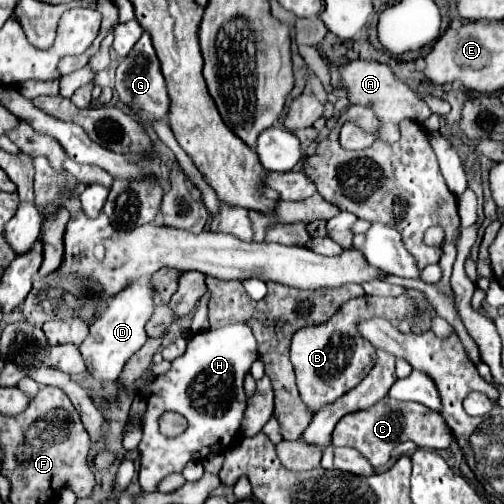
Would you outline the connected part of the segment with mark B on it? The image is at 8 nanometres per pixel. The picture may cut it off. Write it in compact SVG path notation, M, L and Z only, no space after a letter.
M363 295L347 301L329 321L315 327L305 327L295 333L291 343L291 363L297 375L299 395L313 415L321 411L321 407L325 407L327 403L339 399L339 395L345 395L349 389L359 385L373 367L375 347L357 333L357 323L361 319L369 319L375 315L395 323L407 315L417 315L417 311L407 295L399 295L399 297Z

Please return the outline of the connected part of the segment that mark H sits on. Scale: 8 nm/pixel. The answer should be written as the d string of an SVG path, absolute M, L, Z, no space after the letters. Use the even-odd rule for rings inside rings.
M231 323L227 327L195 333L189 337L185 355L177 357L167 373L139 389L147 401L147 411L143 415L143 439L139 443L141 491L157 491L157 483L163 477L179 473L189 461L203 461L213 451L225 451L237 441L247 409L243 381L257 355L255 335L247 323ZM165 411L185 415L189 427L183 435L165 439L165 435L159 433L157 421Z

